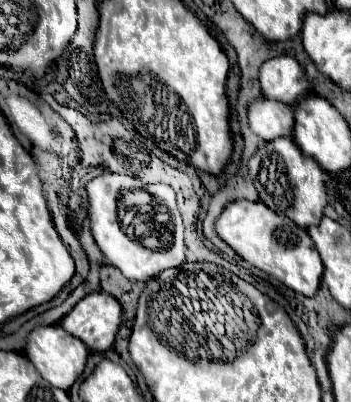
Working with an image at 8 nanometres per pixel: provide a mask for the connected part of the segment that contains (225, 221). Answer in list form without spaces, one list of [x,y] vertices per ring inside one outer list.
[[[241,199],[241,201],[233,201],[231,205],[227,205],[227,209],[223,209],[223,213],[215,223],[215,229],[219,237],[231,249],[235,249],[247,263],[275,277],[285,287],[307,297],[313,297],[317,293],[321,285],[321,273],[323,273],[321,257],[317,249],[313,249],[315,245],[307,235],[307,231],[295,225],[291,219],[273,213],[261,201]]]

